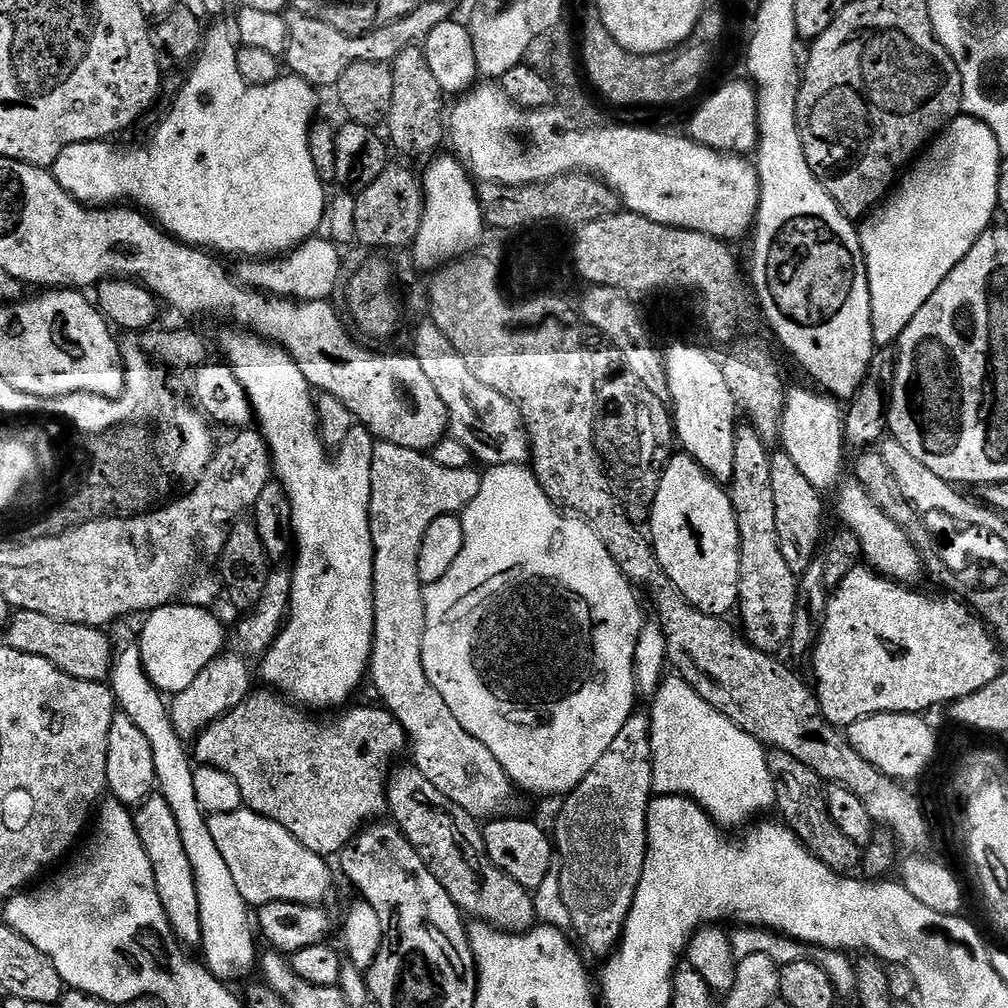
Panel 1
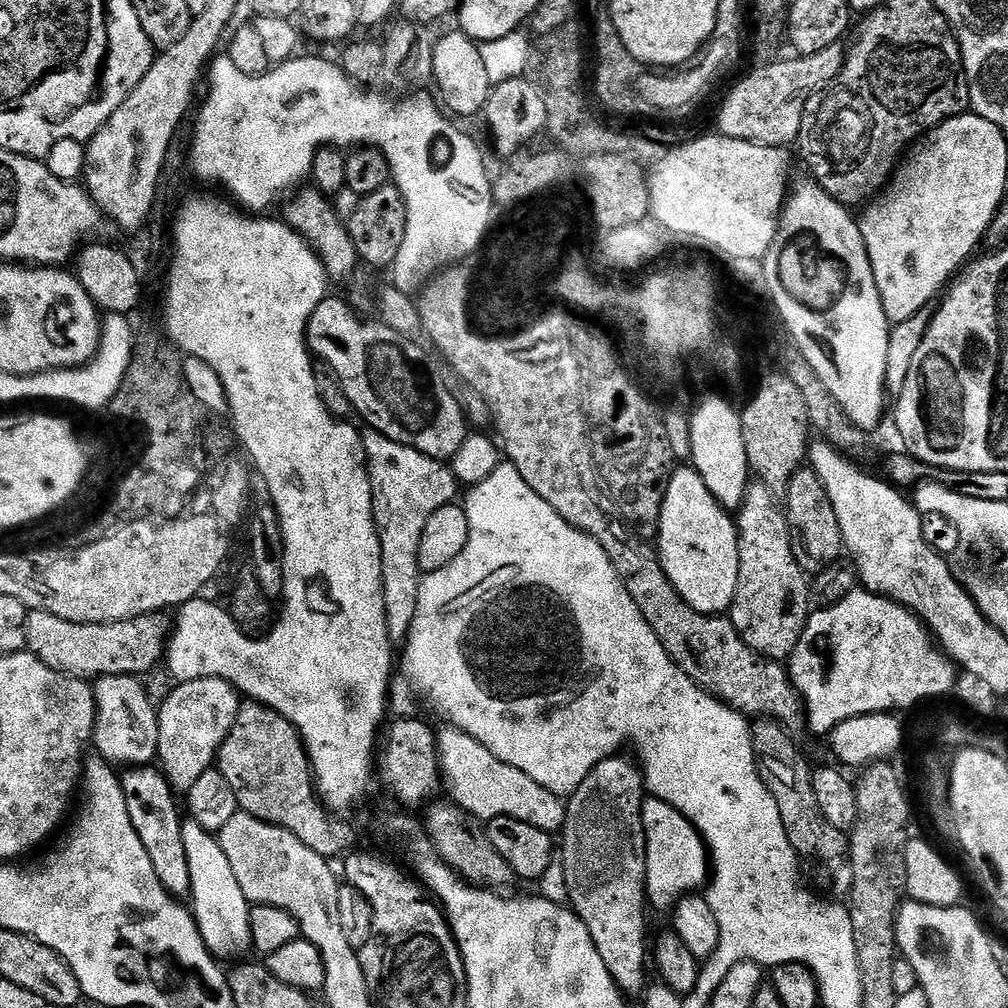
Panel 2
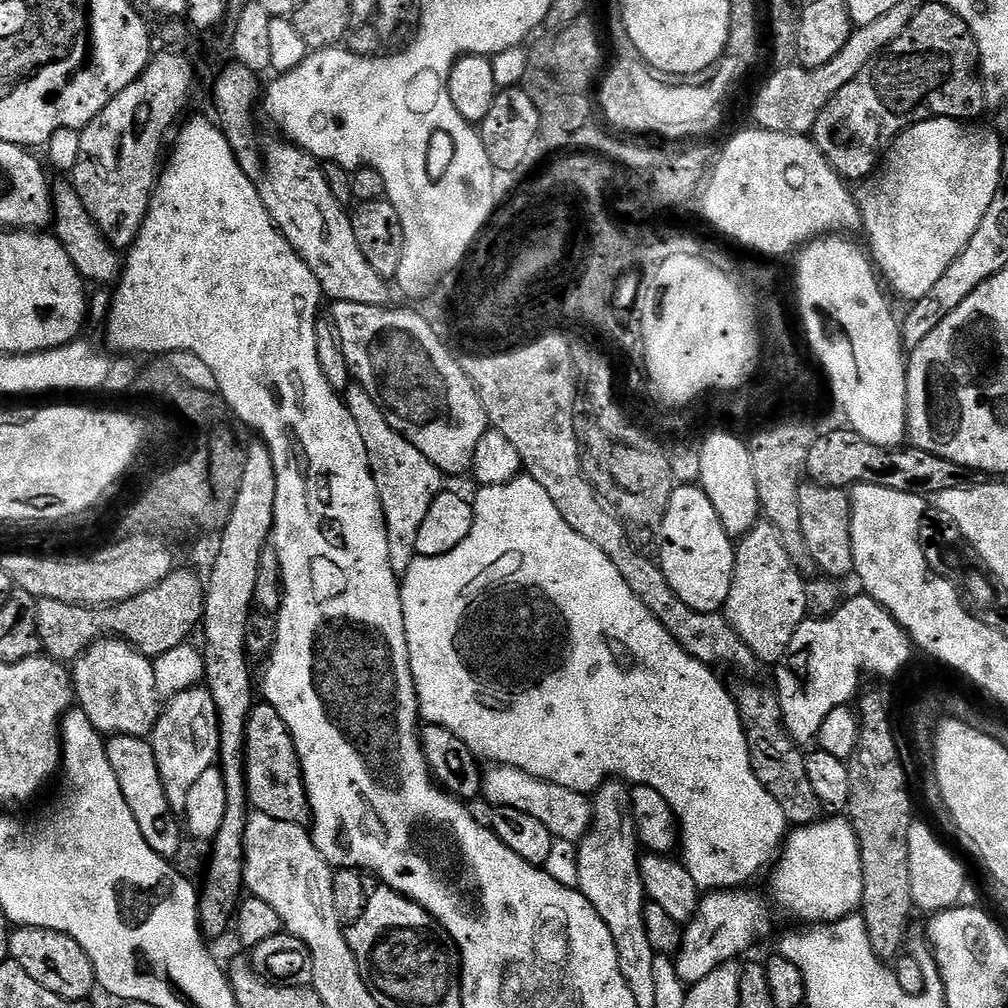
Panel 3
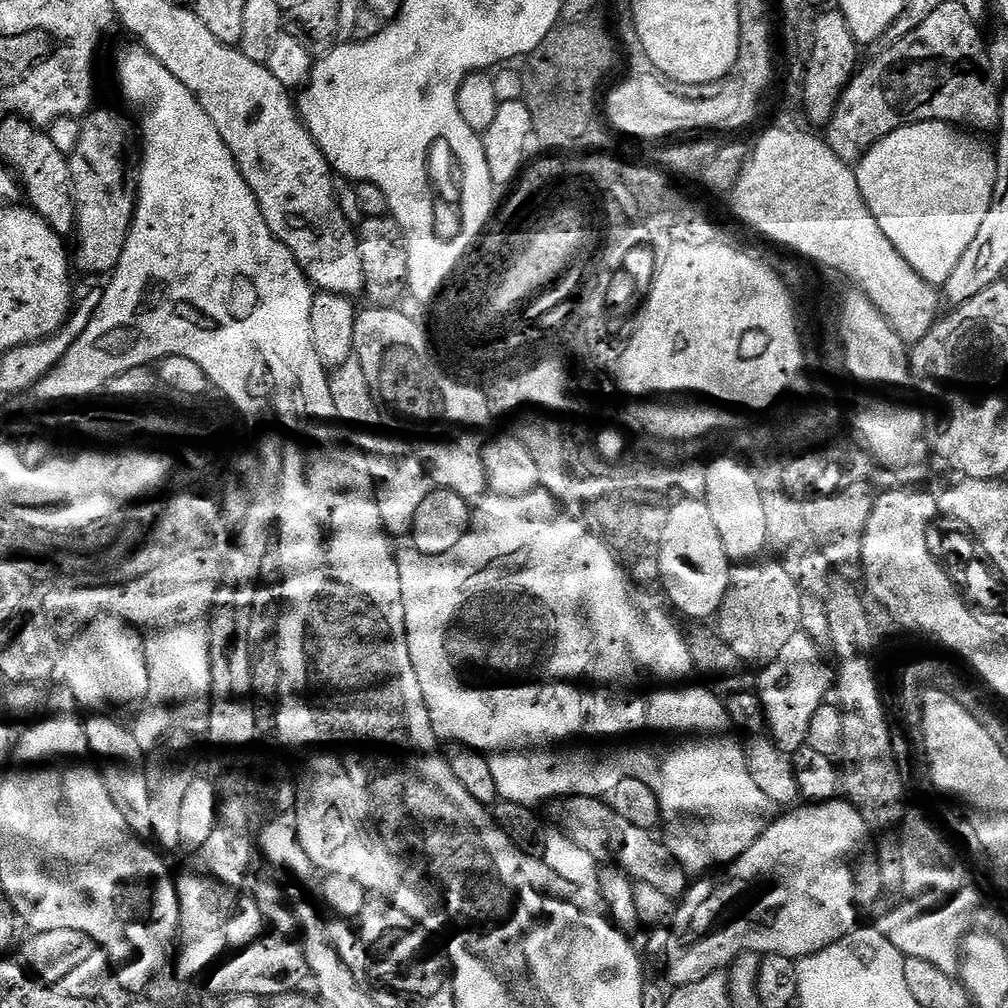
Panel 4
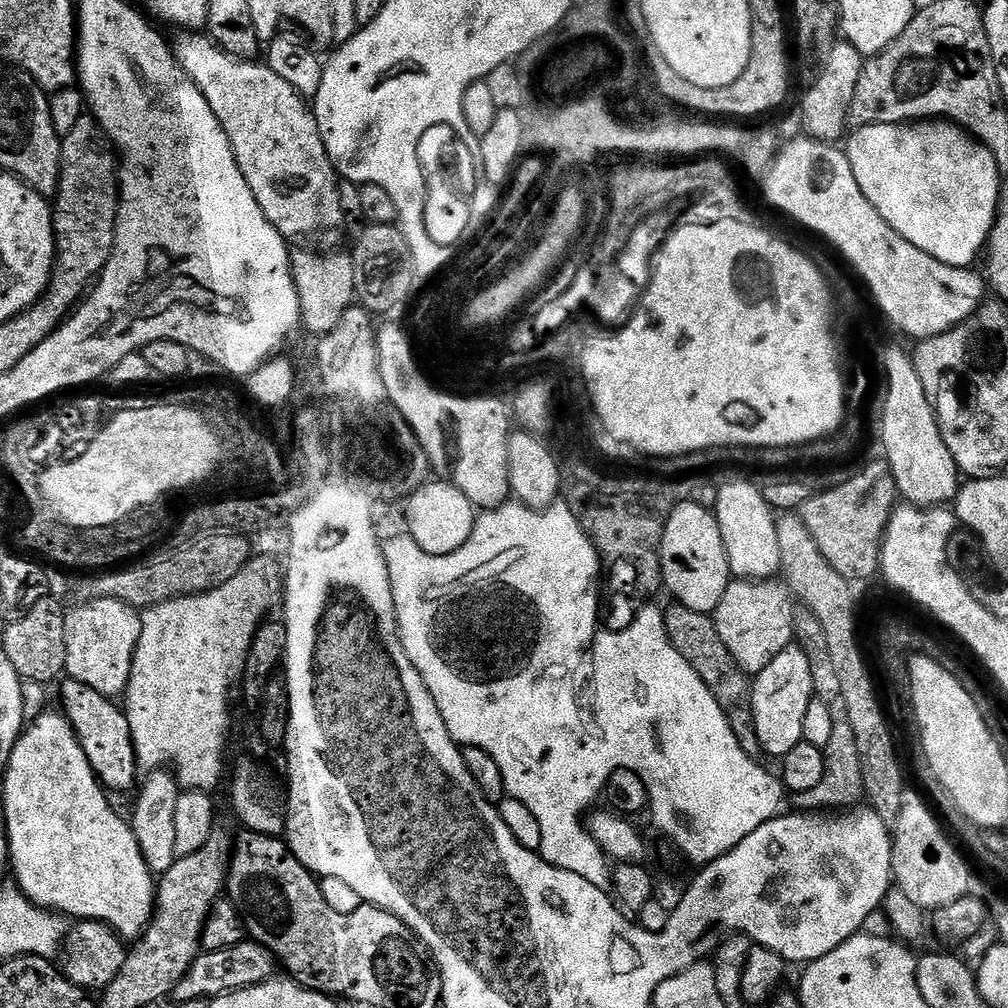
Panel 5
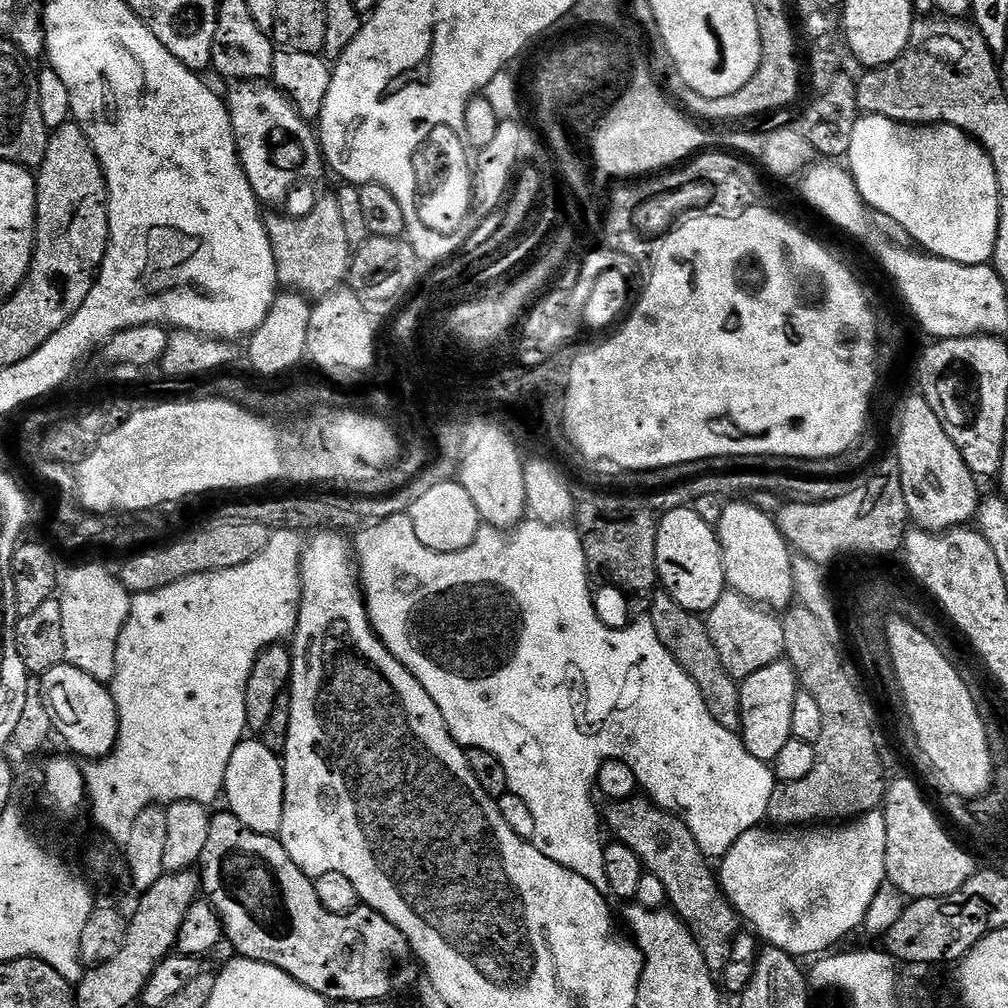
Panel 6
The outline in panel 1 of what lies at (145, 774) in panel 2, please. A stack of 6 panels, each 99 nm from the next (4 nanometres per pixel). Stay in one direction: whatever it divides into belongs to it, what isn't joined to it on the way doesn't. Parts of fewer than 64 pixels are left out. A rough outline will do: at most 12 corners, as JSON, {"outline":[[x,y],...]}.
{"outline":[[164,796],[135,809],[162,910],[177,940],[199,945],[198,886]]}

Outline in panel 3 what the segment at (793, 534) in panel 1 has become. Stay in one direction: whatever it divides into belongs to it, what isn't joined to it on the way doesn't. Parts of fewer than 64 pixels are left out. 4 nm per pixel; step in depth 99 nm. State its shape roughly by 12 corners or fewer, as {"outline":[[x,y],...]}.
{"outline":[[842,488],[800,490],[808,560],[851,577],[852,502]]}

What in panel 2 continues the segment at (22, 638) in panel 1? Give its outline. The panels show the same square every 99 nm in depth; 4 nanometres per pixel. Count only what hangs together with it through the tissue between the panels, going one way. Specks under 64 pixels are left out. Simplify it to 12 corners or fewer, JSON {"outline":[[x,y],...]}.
{"outline":[[29,611],[27,651],[68,676],[148,672],[164,614],[75,624]]}

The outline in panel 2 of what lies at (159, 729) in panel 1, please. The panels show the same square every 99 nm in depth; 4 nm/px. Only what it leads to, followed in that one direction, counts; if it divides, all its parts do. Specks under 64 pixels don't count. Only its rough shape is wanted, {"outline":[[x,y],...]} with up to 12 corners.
{"outline":[[191,818],[190,911],[217,961],[253,951],[246,894]]}

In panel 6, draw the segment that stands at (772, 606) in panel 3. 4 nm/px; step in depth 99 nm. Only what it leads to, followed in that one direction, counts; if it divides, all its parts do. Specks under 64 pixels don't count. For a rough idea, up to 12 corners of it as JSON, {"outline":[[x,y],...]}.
{"outline":[[725,590],[706,614],[738,682],[784,656],[783,619]]}

